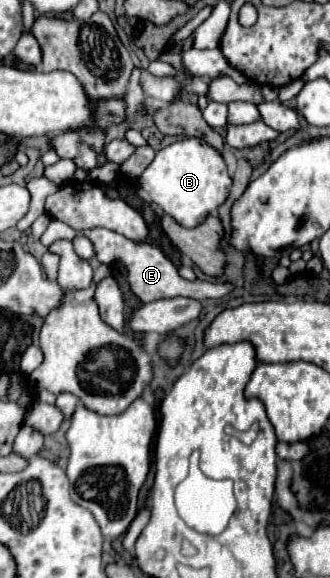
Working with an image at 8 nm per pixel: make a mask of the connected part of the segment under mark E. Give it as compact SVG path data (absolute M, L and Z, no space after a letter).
M50 221L48 229L44 231L44 235L40 237L40 241L48 247L52 241L56 239L74 239L74 237L80 237L80 235L86 235L92 245L94 245L94 251L96 251L96 259L104 265L110 265L110 263L122 263L128 271L128 283L130 283L130 289L132 293L144 301L144 303L150 303L150 301L158 301L158 299L174 299L174 297L188 297L188 299L196 299L196 301L202 301L202 299L220 299L224 297L226 293L232 291L230 285L220 285L220 283L208 283L208 281L186 281L178 275L176 267L172 265L172 261L152 243L138 243L138 241L132 241L128 237L122 237L120 233L114 233L110 229L104 229L104 227L94 227L94 229L70 229L66 223L62 221Z

